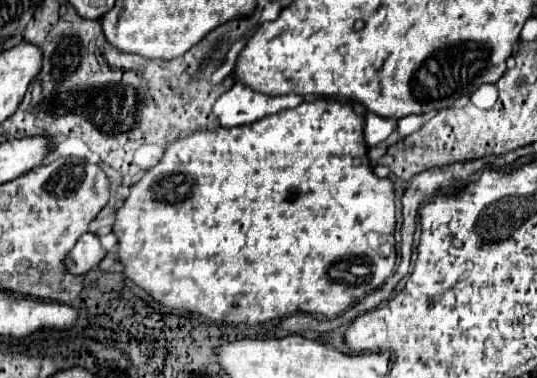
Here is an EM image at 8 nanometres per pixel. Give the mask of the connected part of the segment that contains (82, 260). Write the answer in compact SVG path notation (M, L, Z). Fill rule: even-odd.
M86 233L70 251L70 271L74 275L84 275L90 269L98 267L98 263L106 257L106 249L100 245L98 235Z

